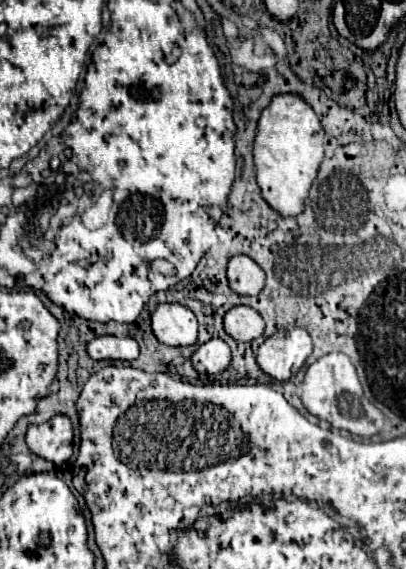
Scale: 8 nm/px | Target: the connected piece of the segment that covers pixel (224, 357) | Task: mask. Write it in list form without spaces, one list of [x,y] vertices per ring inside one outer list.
[[[210,339],[192,355],[192,365],[198,373],[216,375],[230,365],[230,347],[222,339]]]

